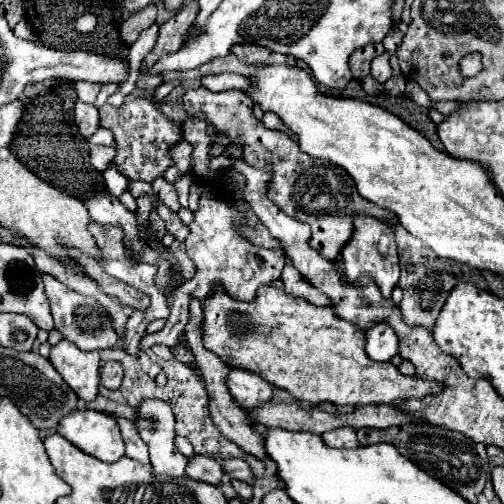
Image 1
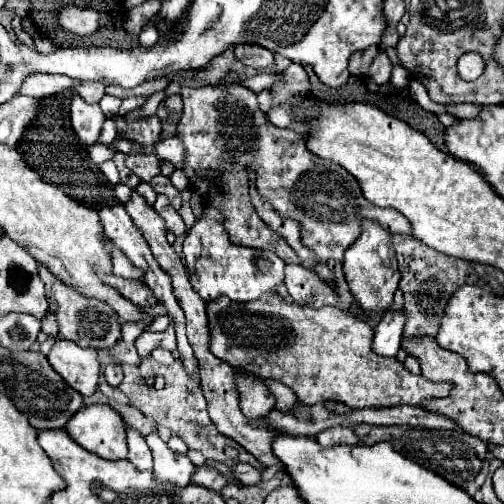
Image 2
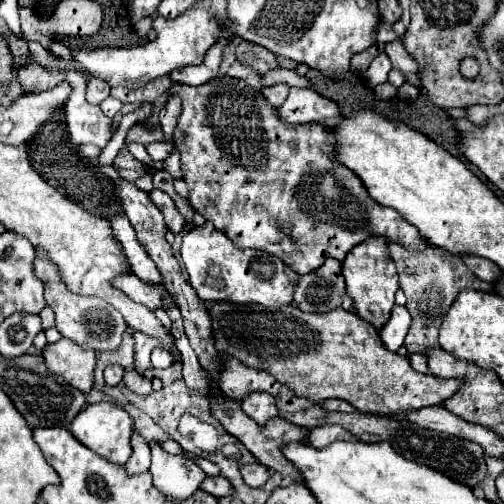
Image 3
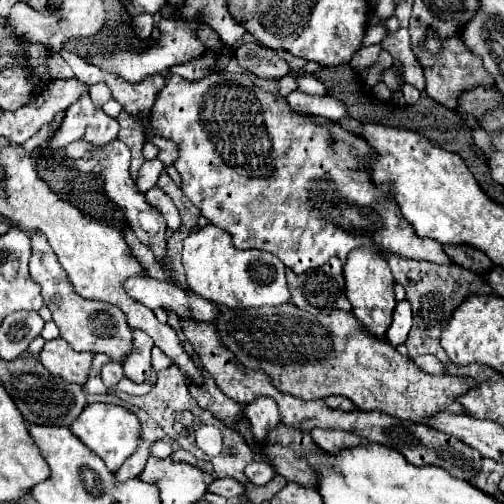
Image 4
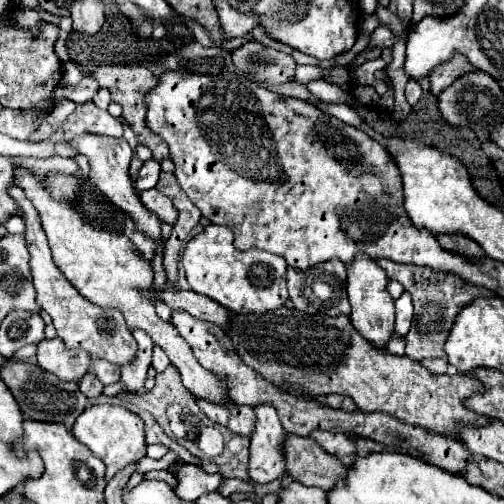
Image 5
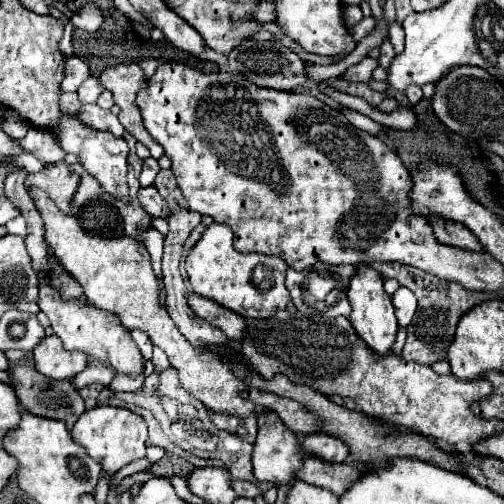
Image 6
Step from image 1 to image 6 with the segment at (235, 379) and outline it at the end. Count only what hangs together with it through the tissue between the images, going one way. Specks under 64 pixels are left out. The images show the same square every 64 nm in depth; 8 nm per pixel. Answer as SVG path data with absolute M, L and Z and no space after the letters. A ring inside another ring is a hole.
M266 412L258 416L258 436L252 450L252 466L254 476L260 482L272 484L292 484L296 476L296 468L302 466L302 444L296 434L292 434L280 420L276 412Z

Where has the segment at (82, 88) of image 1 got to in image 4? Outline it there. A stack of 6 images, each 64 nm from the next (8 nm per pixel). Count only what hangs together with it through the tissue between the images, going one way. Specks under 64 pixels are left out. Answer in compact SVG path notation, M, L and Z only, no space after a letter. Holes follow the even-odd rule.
M104 82L92 84L92 86L90 86L90 90L88 90L88 94L90 94L92 104L96 104L98 108L100 108L104 102L108 102L108 100L112 98L112 96L110 96L110 88L108 88Z

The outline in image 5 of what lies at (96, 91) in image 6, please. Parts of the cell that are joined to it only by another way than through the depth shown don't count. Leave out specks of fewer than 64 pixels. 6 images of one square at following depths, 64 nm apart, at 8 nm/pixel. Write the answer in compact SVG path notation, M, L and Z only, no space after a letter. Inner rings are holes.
M90 76L82 78L76 86L66 84L66 80L62 78L62 80L60 80L60 88L56 88L56 98L54 98L56 102L54 102L54 104L58 104L62 98L72 100L72 102L76 102L76 104L84 104L84 102L88 102L88 100L94 98L96 90L98 90L98 84L96 84L96 80L90 78Z

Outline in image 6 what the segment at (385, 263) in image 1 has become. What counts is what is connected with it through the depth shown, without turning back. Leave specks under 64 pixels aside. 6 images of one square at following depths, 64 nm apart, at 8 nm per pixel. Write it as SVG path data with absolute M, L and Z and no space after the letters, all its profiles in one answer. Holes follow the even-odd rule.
M360 266L356 268L356 276L352 276L350 280L350 288L348 288L348 300L352 306L352 314L350 314L350 322L356 330L356 334L380 356L388 354L394 340L396 340L396 332L398 332L398 322L394 316L394 306L392 306L392 298L386 294L384 290L384 278L380 276L380 272L376 272L372 266Z

